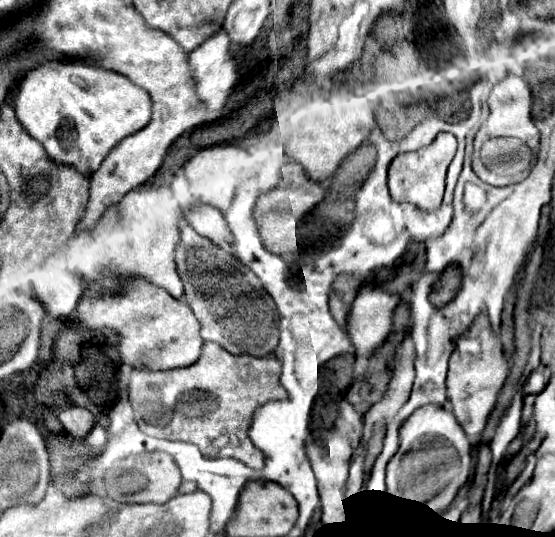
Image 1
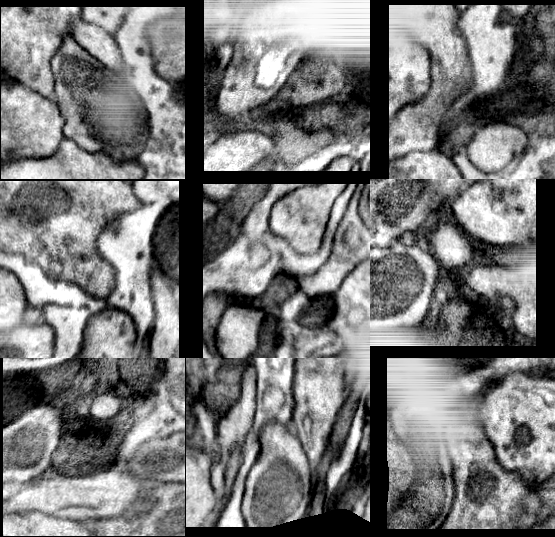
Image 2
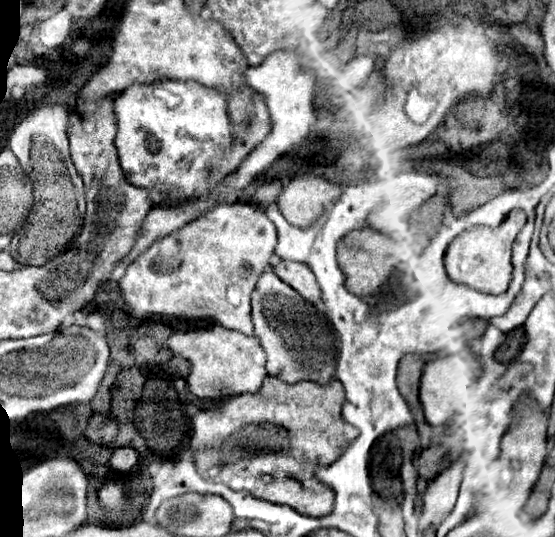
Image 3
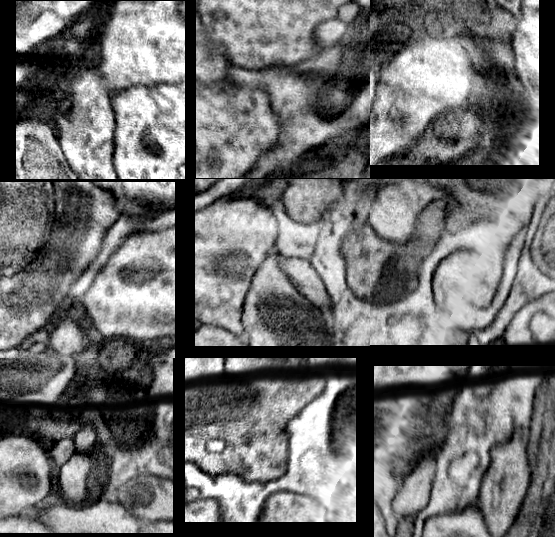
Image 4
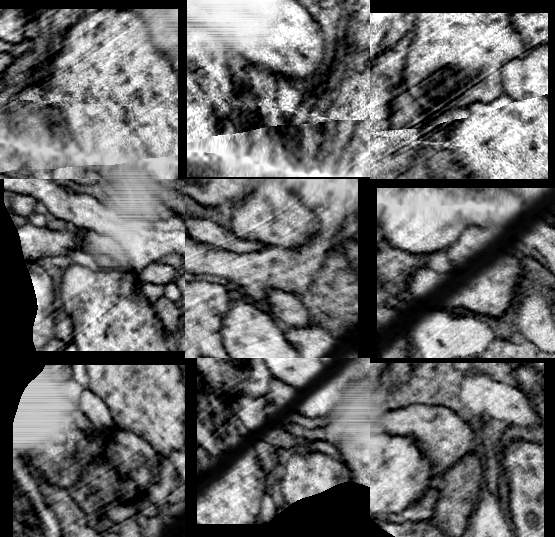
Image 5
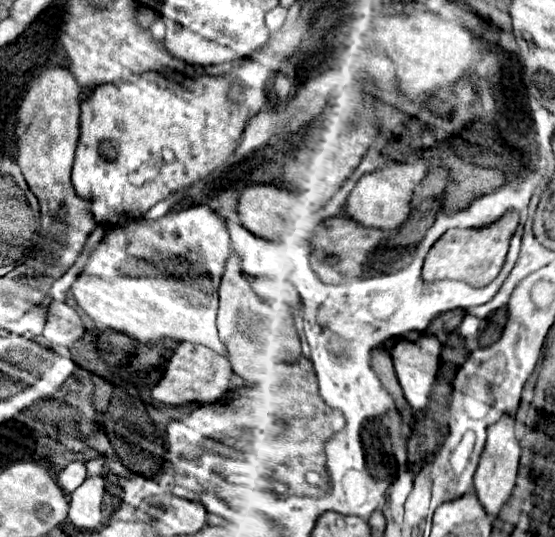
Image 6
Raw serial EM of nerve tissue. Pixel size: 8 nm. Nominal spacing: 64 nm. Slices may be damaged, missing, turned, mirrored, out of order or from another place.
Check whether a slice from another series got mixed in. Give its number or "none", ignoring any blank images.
5

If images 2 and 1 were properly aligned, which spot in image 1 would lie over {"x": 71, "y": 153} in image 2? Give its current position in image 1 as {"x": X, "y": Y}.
{"x": 220, "y": 358}

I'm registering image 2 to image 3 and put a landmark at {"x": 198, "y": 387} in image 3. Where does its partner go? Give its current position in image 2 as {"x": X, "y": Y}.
{"x": 531, "y": 327}

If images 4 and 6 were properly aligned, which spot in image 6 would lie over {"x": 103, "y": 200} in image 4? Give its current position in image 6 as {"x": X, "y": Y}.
{"x": 85, "y": 211}

